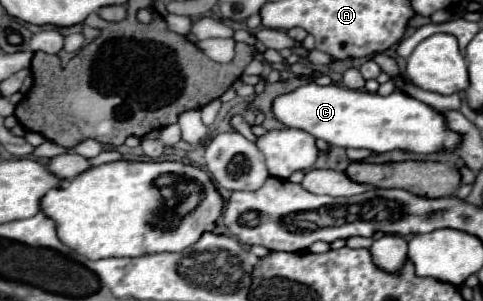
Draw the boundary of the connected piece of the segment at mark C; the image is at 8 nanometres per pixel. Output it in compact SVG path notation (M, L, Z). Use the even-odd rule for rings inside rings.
M311 81L291 93L275 97L271 113L285 127L307 131L315 139L323 139L329 145L337 147L371 149L375 153L385 153L393 149L435 153L441 149L455 149L459 145L459 135L445 127L445 119L441 113L399 91L383 97L367 91L353 91L341 85L321 87Z

